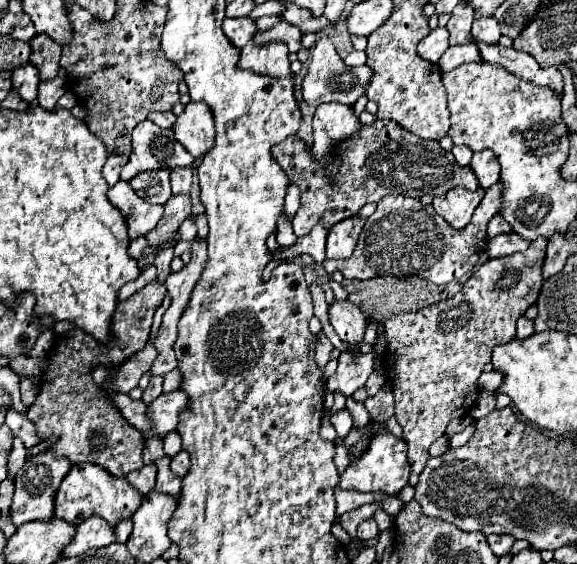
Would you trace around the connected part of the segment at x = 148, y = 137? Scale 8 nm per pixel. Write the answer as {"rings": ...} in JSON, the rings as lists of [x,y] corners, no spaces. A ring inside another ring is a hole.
{"rings":[[[141,121],[133,129],[133,151],[127,165],[121,171],[123,181],[131,181],[141,171],[151,169],[175,169],[193,165],[193,157],[175,141],[171,129],[159,129],[151,121]]]}

